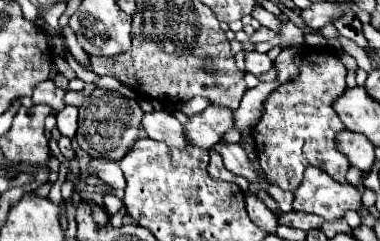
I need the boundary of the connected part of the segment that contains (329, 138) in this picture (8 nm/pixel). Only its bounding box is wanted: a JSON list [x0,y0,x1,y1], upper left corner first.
[252,49,348,191]

